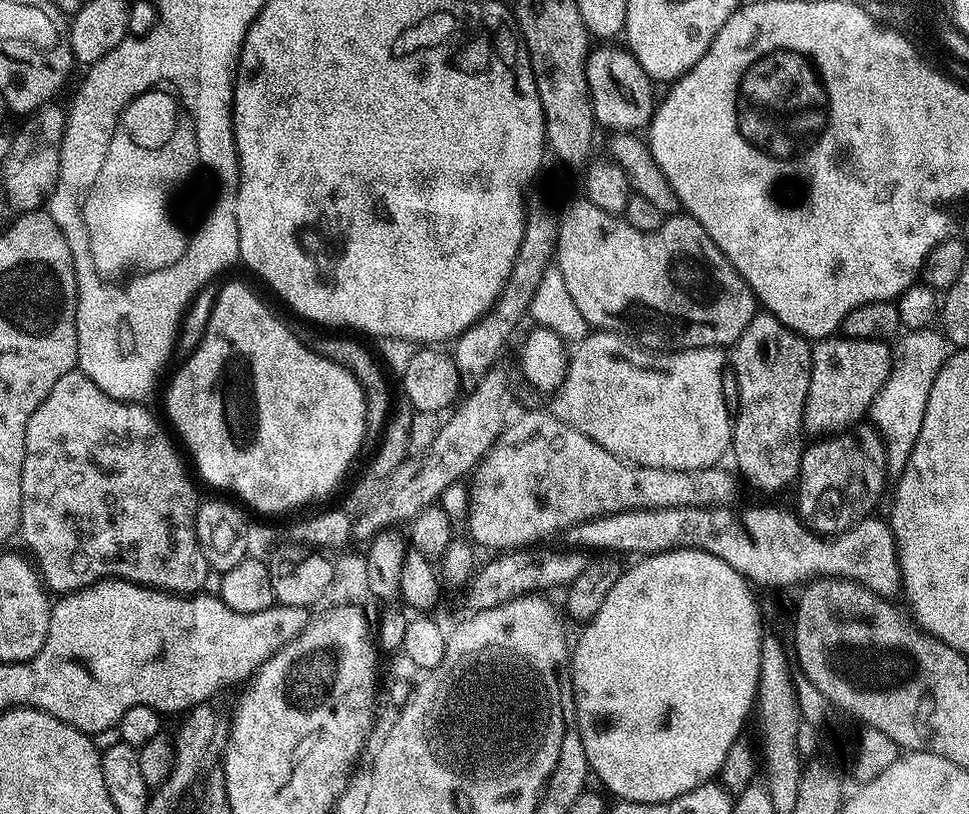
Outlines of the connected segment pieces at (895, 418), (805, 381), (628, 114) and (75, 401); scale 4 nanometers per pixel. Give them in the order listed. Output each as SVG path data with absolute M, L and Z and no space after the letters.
M933 327L911 329L903 333L897 342L893 347L891 374L875 396L868 415L869 421L881 435L887 458L887 475L894 482L899 480L912 453L914 442L917 441L934 379L950 355L947 337Z
M767 310L757 311L746 330L742 330L736 343L731 345L730 372L736 375L736 400L740 405L734 408L730 456L736 459L739 475L743 479L745 476L762 492L780 492L787 484L797 483L800 459L806 447L804 407L810 390L812 350L813 345L805 337L778 322Z
M596 47L588 54L586 78L597 125L612 132L636 132L647 129L652 122L652 113L658 107L658 96L652 93L652 77L646 74L646 70L642 70L642 66L632 57L627 47Z
M79 370L62 374L58 382L50 390L50 394L30 414L30 422L26 426L26 442L24 443L24 461L22 462L22 502L20 503L19 539L24 539L26 547L32 551L31 559L42 577L43 583L53 593L67 594L77 592L79 588L87 588L101 578L119 578L129 580L135 584L145 584L148 588L158 588L161 592L175 592L177 594L196 594L210 577L210 569L202 550L196 541L196 488L188 481L184 468L180 465L180 456L172 449L166 433L160 429L160 424L144 409L140 402L115 400L110 398L97 386L88 375Z

